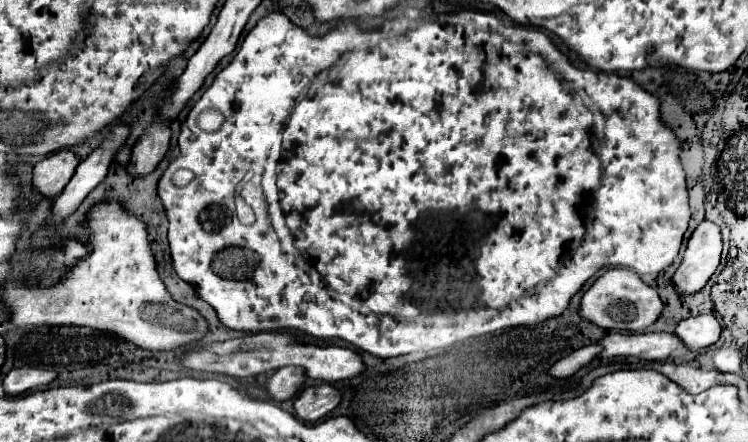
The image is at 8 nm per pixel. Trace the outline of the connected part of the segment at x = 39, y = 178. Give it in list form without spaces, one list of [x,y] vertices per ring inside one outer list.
[[[60,150],[54,156],[44,158],[34,166],[32,172],[34,190],[46,198],[58,196],[68,184],[68,180],[72,178],[76,166],[78,166],[78,158],[66,150]]]

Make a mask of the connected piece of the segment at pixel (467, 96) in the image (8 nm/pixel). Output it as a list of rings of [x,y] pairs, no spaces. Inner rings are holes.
[[[462,9],[462,10],[459,10],[459,11],[456,11],[456,12],[454,12],[454,13],[458,13],[458,14],[454,14],[454,17],[452,17],[452,18],[451,18],[451,19],[449,19],[449,20],[444,20],[444,14],[440,14],[440,20],[438,20],[438,14],[432,14],[432,16],[426,16],[426,18],[420,18],[420,20],[409,20],[409,19],[406,19],[406,18],[400,18],[400,20],[396,20],[396,22],[402,22],[402,26],[400,26],[400,28],[404,28],[404,29],[403,29],[403,30],[404,30],[404,31],[405,31],[405,32],[392,32],[392,33],[394,33],[394,36],[380,36],[380,40],[376,40],[376,38],[378,38],[378,36],[374,36],[374,32],[368,32],[368,34],[366,34],[366,32],[362,32],[362,28],[360,28],[360,26],[358,26],[358,24],[354,24],[354,22],[350,22],[350,24],[340,24],[340,26],[336,26],[336,28],[330,28],[330,30],[326,30],[326,32],[324,32],[324,34],[322,34],[322,36],[316,36],[316,34],[310,34],[310,32],[306,32],[306,30],[304,30],[304,28],[300,28],[300,26],[296,26],[296,24],[292,24],[292,22],[290,22],[290,18],[288,18],[288,16],[286,16],[286,14],[284,14],[284,12],[272,12],[272,14],[268,14],[268,16],[264,16],[264,18],[262,18],[262,20],[258,20],[258,24],[256,24],[256,26],[254,26],[254,28],[252,28],[252,30],[250,30],[250,32],[248,32],[248,34],[246,34],[246,38],[244,38],[244,42],[242,42],[242,46],[240,46],[240,52],[238,52],[238,54],[236,54],[236,56],[234,56],[234,60],[232,60],[232,62],[230,62],[230,64],[228,64],[228,66],[226,66],[226,68],[224,68],[224,70],[222,70],[222,72],[218,72],[218,74],[216,74],[216,78],[214,78],[214,82],[212,82],[212,86],[210,86],[210,88],[208,88],[208,90],[206,90],[206,92],[204,92],[204,94],[202,94],[202,98],[200,98],[200,100],[198,100],[198,102],[196,102],[196,104],[194,104],[194,108],[192,108],[192,110],[190,110],[190,114],[188,114],[188,118],[186,118],[186,120],[184,120],[184,124],[182,124],[182,132],[180,132],[180,138],[178,138],[178,148],[180,148],[180,154],[178,154],[178,158],[176,158],[176,160],[174,160],[174,162],[170,162],[170,164],[168,164],[168,168],[166,168],[166,170],[164,170],[164,174],[162,174],[162,178],[160,178],[160,182],[158,182],[158,198],[160,198],[160,200],[162,200],[162,204],[164,204],[164,210],[166,210],[166,218],[168,218],[168,242],[170,242],[170,246],[172,246],[172,252],[170,252],[170,254],[172,254],[172,262],[174,262],[174,270],[176,270],[176,274],[178,274],[178,276],[180,276],[180,278],[182,278],[182,280],[184,280],[184,282],[188,282],[188,284],[192,284],[192,286],[194,286],[194,288],[196,288],[196,292],[198,292],[198,296],[200,296],[200,298],[202,298],[202,300],[204,300],[204,302],[208,302],[208,304],[210,304],[210,306],[212,306],[212,308],[214,308],[214,310],[216,310],[216,314],[218,314],[218,318],[220,318],[220,320],[222,320],[222,324],[224,324],[224,326],[228,326],[228,328],[232,328],[232,330],[242,330],[242,332],[280,332],[280,330],[300,330],[300,332],[304,332],[304,334],[308,334],[308,336],[314,336],[314,338],[342,338],[342,340],[346,340],[346,342],[350,342],[350,344],[354,344],[354,346],[356,346],[356,348],[360,348],[360,350],[364,350],[364,352],[370,352],[370,354],[374,354],[374,356],[378,356],[378,358],[392,358],[392,356],[402,356],[402,354],[410,354],[410,352],[420,352],[420,350],[434,350],[434,348],[446,348],[446,346],[452,346],[452,344],[454,344],[454,342],[460,342],[460,340],[466,340],[466,338],[472,338],[472,336],[480,336],[480,334],[486,334],[486,332],[494,332],[494,330],[500,330],[500,328],[508,328],[508,326],[520,326],[520,324],[538,324],[538,322],[544,322],[544,320],[548,320],[548,318],[552,318],[552,316],[560,316],[560,314],[562,314],[562,312],[564,312],[564,310],[566,310],[566,308],[568,308],[568,304],[570,304],[570,300],[572,300],[572,296],[574,296],[574,294],[576,294],[576,292],[578,292],[578,290],[580,290],[580,288],[582,288],[582,286],[584,286],[584,284],[586,284],[586,280],[590,280],[590,278],[592,278],[592,276],[594,276],[594,274],[596,274],[596,272],[598,272],[598,270],[600,270],[600,268],[612,268],[612,266],[624,266],[624,268],[630,268],[630,270],[634,270],[634,272],[636,272],[636,274],[640,274],[640,276],[642,276],[642,274],[652,274],[652,272],[662,272],[662,270],[664,270],[664,268],[666,268],[666,266],[670,266],[670,264],[672,264],[672,260],[674,260],[674,258],[676,258],[676,256],[678,256],[678,250],[680,250],[680,244],[682,244],[682,236],[684,236],[684,232],[686,232],[686,228],[688,228],[688,220],[690,220],[690,206],[688,206],[688,190],[686,190],[686,172],[684,172],[684,168],[682,168],[682,162],[680,162],[680,142],[678,142],[678,138],[676,138],[676,136],[674,136],[674,130],[672,130],[672,128],[670,128],[670,126],[668,126],[668,124],[666,124],[666,122],[664,122],[664,120],[662,120],[662,116],[660,116],[660,98],[658,98],[658,96],[654,96],[654,94],[650,94],[650,92],[646,92],[646,90],[644,90],[644,88],[640,88],[640,86],[638,86],[638,84],[636,84],[636,82],[634,82],[634,80],[632,80],[632,78],[618,78],[618,76],[616,76],[616,74],[604,74],[604,72],[598,72],[598,70],[592,70],[592,68],[584,68],[584,70],[580,70],[580,68],[576,68],[576,66],[572,66],[572,62],[570,62],[570,60],[568,60],[568,56],[566,56],[566,54],[562,54],[562,52],[560,52],[560,50],[558,50],[558,48],[556,48],[556,46],[554,46],[554,42],[552,42],[552,40],[550,40],[550,38],[548,38],[548,36],[546,36],[546,34],[544,34],[544,32],[540,32],[540,30],[530,30],[530,28],[524,28],[524,26],[523,26],[523,25],[522,25],[522,26],[516,26],[516,25],[519,25],[519,24],[516,24],[516,23],[514,23],[514,22],[513,22],[513,21],[512,21],[512,20],[510,20],[510,19],[503,19],[503,18],[501,18],[501,17],[499,17],[499,16],[497,16],[497,15],[495,15],[495,14],[493,14],[493,13],[492,13],[492,14],[487,14],[487,13],[489,13],[489,12],[483,12],[483,11],[479,11],[479,10],[471,10],[471,9]],[[322,71],[326,71],[326,78],[320,78],[320,76],[318,76],[318,73],[319,73],[319,72],[322,72]],[[307,88],[308,88],[308,92],[306,92],[306,96],[304,96],[304,100],[302,100],[302,102],[298,102],[298,94],[300,94],[300,92],[305,92],[305,90],[306,90],[306,89],[307,89]],[[598,156],[599,156],[599,157],[600,157],[600,158],[606,158],[606,159],[604,159],[604,160],[609,160],[609,162],[607,162],[607,164],[608,164],[608,165],[607,165],[607,167],[606,167],[606,168],[605,168],[605,169],[604,169],[604,170],[603,170],[603,173],[602,173],[602,162],[600,162],[600,158],[598,158]],[[178,168],[186,168],[186,170],[192,170],[192,172],[194,172],[194,178],[192,178],[192,182],[190,182],[190,184],[186,184],[186,186],[182,186],[182,188],[178,188],[178,186],[174,186],[174,184],[172,184],[172,174],[174,174],[174,172],[176,172],[176,170],[178,170]],[[240,184],[244,184],[244,186],[242,186],[242,192],[240,192],[240,194],[242,194],[242,198],[244,198],[244,200],[246,200],[246,204],[248,204],[248,206],[250,206],[250,208],[252,208],[252,210],[254,210],[254,214],[256,214],[256,222],[254,222],[254,224],[252,224],[252,226],[246,226],[246,224],[240,224],[240,220],[238,220],[238,218],[236,218],[236,206],[234,206],[234,192],[236,192],[236,188],[238,188],[238,186],[240,186]],[[596,190],[598,190],[598,220],[596,220],[596,224],[594,224],[594,230],[592,230],[592,228],[586,228],[586,226],[588,226],[588,220],[592,220],[592,218],[590,218],[590,216],[592,216],[592,214],[590,214],[590,212],[582,212],[582,202],[586,202],[586,196],[592,196],[592,198],[594,198],[594,192],[596,192]],[[402,232],[404,232],[404,234],[410,234],[410,236],[412,236],[412,234],[414,234],[414,240],[410,240],[410,248],[406,248],[406,256],[410,256],[410,296],[408,296],[408,298],[406,298],[406,292],[408,292],[408,270],[406,270],[406,262],[404,262],[404,258],[400,258],[400,250],[398,250],[398,248],[400,248],[400,246],[398,246],[398,234],[402,234]],[[566,260],[570,260],[570,264],[568,264],[568,266],[566,266],[566,268],[562,268],[562,264],[564,264],[564,262],[566,262]]]

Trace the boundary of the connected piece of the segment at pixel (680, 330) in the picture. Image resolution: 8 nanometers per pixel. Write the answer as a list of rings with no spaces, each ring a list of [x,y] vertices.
[[[712,314],[692,316],[678,324],[674,334],[690,348],[690,350],[702,350],[718,342],[722,332],[720,320]]]

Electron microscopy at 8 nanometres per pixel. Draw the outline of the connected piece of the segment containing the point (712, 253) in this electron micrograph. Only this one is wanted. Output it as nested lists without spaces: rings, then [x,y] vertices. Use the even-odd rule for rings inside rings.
[[[702,220],[692,232],[682,264],[674,274],[674,284],[680,294],[698,292],[720,264],[722,252],[722,234],[718,224]]]

